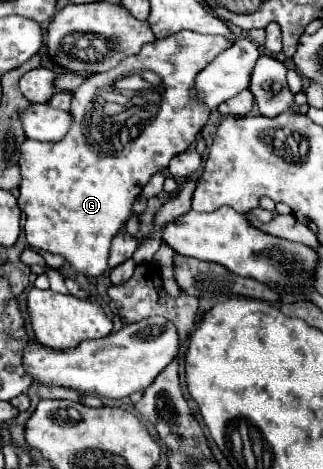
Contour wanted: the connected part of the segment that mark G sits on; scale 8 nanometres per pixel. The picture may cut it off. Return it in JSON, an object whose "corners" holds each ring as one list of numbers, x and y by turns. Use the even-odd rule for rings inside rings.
{"corners":[[180,31,148,43,138,55,124,59,120,67,92,75,74,93,70,107,74,125,62,141,42,143,26,139,18,161,22,171,18,205,26,213,24,231,28,243,36,249,62,255,74,273,86,277,104,275,108,271,112,237,128,221,132,203,140,197,150,175,162,171,174,155,186,151,206,125,210,111,190,99,196,73,232,43,234,39,224,39,222,35,200,35,194,31],[134,71,154,71,162,79,156,93,144,93,144,109,134,109,128,103,122,113,102,117,104,101,98,93,112,89,120,77],[92,127,98,127,102,135,100,143,90,139]]}

